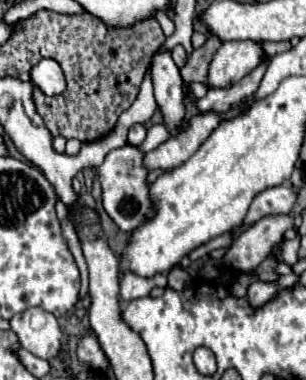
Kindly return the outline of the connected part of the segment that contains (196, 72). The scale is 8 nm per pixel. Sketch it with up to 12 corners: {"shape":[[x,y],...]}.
{"shape":[[209,36],[181,68],[185,82],[207,86],[209,62],[221,40]]}

